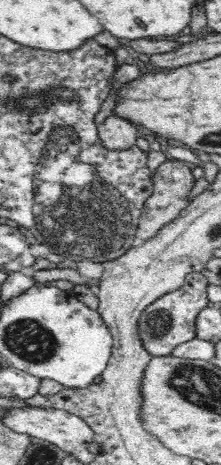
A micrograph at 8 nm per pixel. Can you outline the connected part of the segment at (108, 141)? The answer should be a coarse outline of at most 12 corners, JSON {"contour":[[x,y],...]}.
{"contour":[[110,113],[97,124],[107,149],[132,147],[136,129],[130,121]]}

